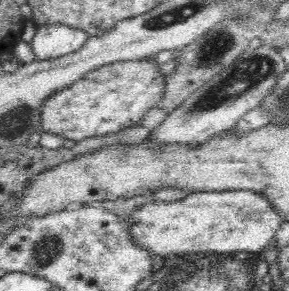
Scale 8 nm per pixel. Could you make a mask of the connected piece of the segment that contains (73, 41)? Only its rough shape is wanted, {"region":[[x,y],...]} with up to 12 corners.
{"region":[[43,25],[30,44],[39,61],[77,51],[90,35]]}

